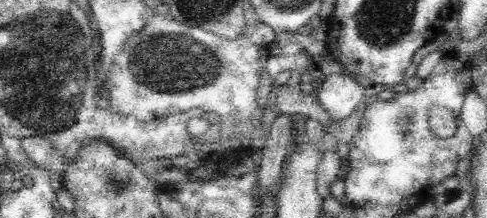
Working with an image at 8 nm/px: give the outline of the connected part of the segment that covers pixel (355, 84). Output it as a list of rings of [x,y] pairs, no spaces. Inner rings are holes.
[[[332,74],[317,89],[317,101],[331,120],[344,120],[364,98],[365,83],[354,76]]]

